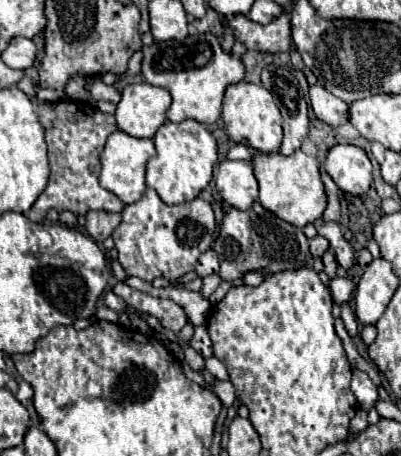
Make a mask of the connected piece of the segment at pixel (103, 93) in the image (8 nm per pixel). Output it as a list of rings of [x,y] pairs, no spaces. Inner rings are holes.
[[[96,79],[92,85],[88,85],[88,93],[94,101],[112,101],[112,103],[120,101],[120,93],[114,87],[102,83],[100,79]]]

